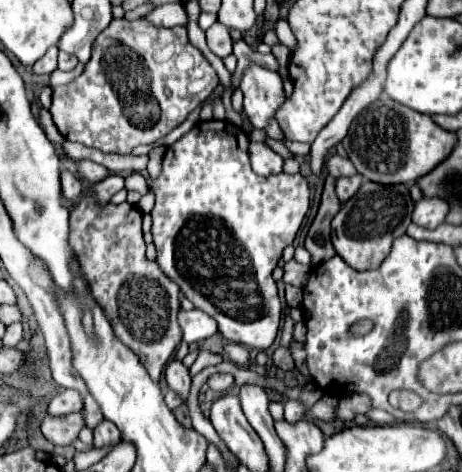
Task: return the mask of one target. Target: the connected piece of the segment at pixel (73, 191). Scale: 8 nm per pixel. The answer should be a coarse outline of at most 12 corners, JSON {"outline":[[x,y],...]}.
{"outline":[[61,171],[65,199],[77,201],[83,191],[79,179]]}

